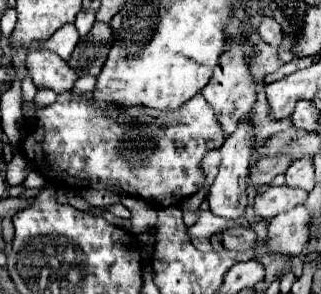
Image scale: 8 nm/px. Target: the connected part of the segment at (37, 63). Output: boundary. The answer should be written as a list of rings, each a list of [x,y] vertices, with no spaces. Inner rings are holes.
[[[29,51],[27,67],[39,89],[49,87],[57,93],[71,89],[79,77],[77,71],[73,71],[73,67],[53,51]]]

